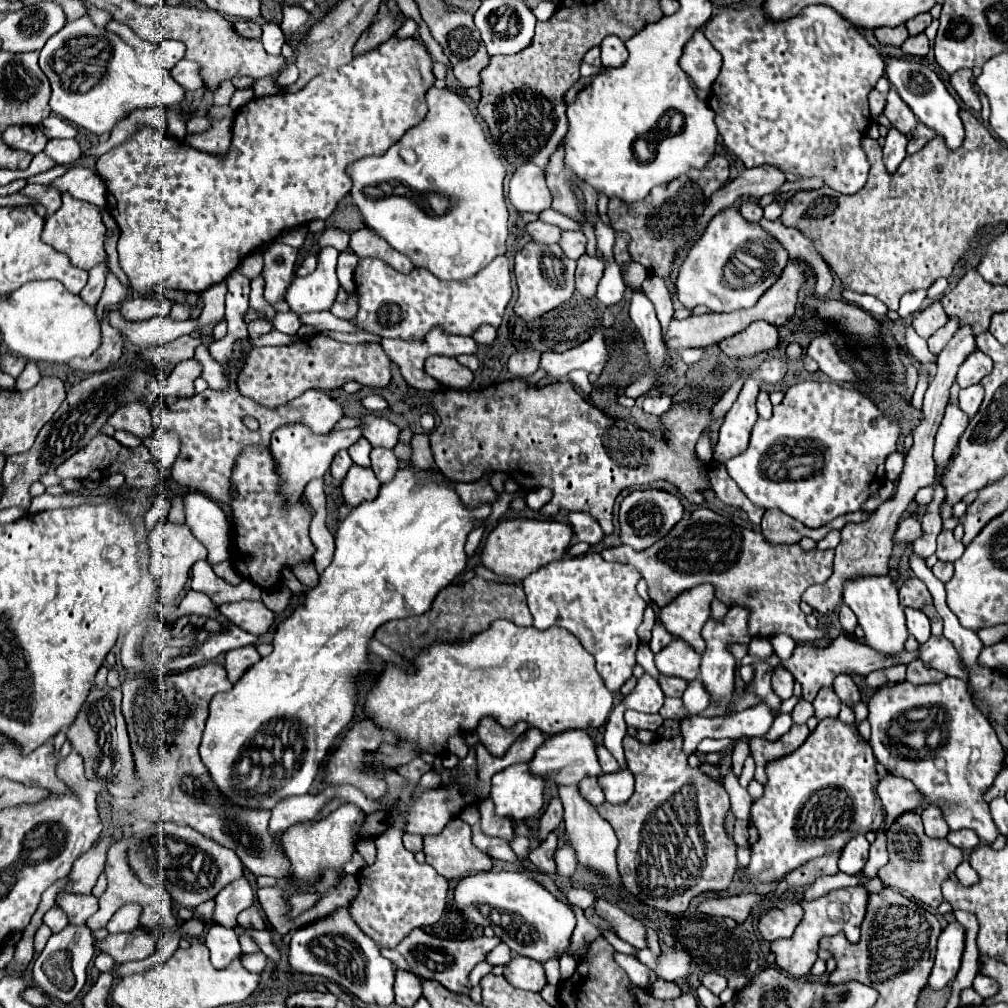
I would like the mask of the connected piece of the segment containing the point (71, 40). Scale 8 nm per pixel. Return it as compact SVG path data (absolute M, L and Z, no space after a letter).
M88 15L66 23L62 31L50 37L50 41L46 41L44 49L40 51L38 63L50 81L52 111L62 119L78 127L84 127L96 135L110 133L112 127L120 121L120 117L134 109L156 107L156 105L172 107L184 101L184 89L174 81L170 71L154 69L152 65L140 65L136 59L136 51L130 45L126 45L116 33L96 27Z

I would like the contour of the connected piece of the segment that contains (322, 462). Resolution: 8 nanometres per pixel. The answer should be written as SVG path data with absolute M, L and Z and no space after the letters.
M300 423L276 429L272 433L270 451L278 463L278 473L284 481L282 493L288 497L288 503L294 503L294 499L300 499L306 483L310 479L322 477L330 469L330 463L336 457L336 453L354 445L360 439L360 435L362 435L362 429L340 429L340 431L330 431L326 435L318 435Z

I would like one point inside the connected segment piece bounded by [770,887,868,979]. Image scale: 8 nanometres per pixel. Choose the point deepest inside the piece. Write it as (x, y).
(841, 911)

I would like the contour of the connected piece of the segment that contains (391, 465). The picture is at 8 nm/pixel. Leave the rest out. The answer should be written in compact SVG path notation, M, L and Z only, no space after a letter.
M382 447L372 449L370 459L372 459L372 471L380 483L390 481L394 477L396 469L400 467L400 461L396 459L392 449L382 449Z

